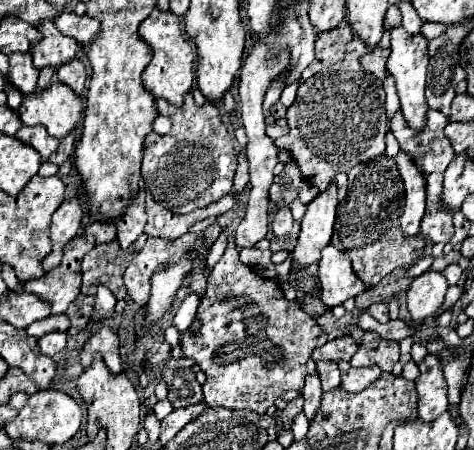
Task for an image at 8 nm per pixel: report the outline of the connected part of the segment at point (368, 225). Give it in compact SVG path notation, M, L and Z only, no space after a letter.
M385 154L363 162L349 172L349 190L343 202L337 206L337 222L331 244L351 256L355 274L369 286L377 284L385 274L393 272L399 264L411 264L425 248L421 236L407 238L399 230L399 218L403 214L403 182L397 166Z

